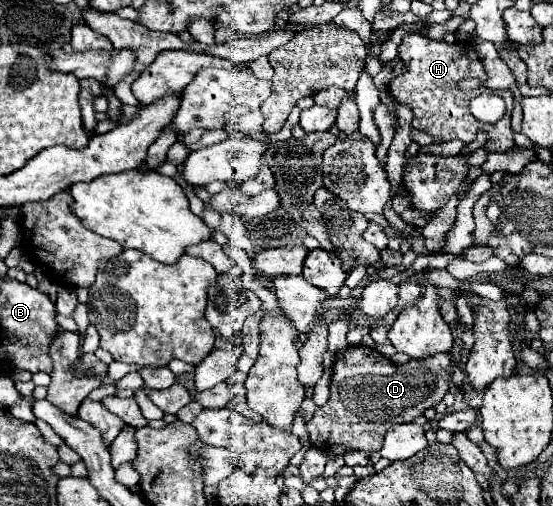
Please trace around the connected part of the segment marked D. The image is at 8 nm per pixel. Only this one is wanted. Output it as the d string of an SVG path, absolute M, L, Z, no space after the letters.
M349 345L335 355L329 401L309 421L309 441L323 453L345 455L347 451L379 451L385 429L395 423L411 423L429 407L435 407L449 391L451 353L411 359L405 365L391 363L367 345Z

